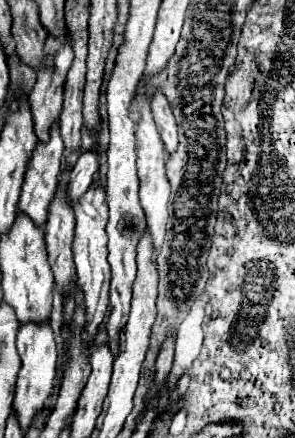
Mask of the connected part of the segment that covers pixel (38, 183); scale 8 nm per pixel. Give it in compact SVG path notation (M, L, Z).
M52 124L48 142L38 140L32 150L18 202L20 212L28 214L32 222L38 226L44 226L50 198L58 186L62 152L64 146L60 138L60 126Z

